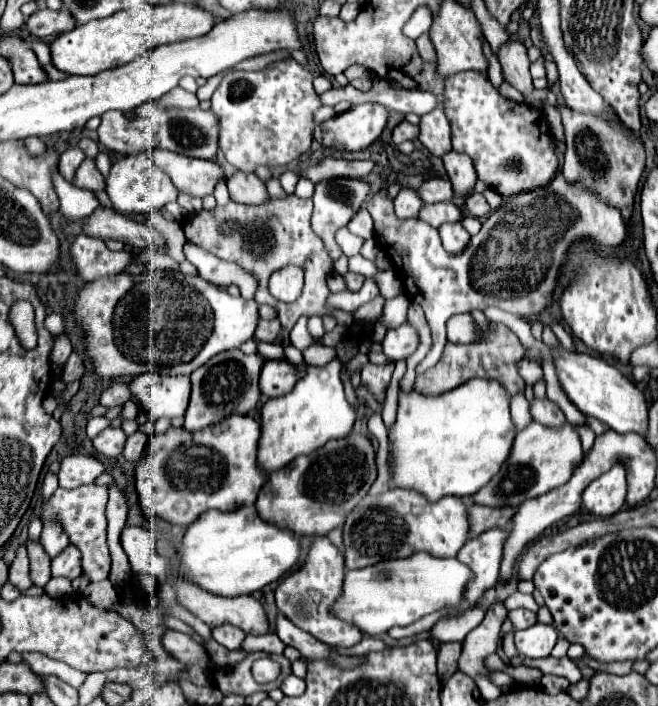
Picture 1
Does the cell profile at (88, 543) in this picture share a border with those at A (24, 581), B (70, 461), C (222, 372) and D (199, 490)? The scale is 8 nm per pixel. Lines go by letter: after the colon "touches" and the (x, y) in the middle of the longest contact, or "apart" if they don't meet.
A: apart
B: touches (75, 488)
C: apart
D: apart

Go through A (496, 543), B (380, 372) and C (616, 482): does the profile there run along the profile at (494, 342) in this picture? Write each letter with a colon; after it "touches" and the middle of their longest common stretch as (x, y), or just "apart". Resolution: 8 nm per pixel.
A: apart
B: apart
C: apart

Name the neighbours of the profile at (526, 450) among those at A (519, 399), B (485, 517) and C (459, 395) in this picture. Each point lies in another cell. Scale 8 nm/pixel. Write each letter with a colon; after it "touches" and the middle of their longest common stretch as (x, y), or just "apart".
A: touches (525, 427)
B: touches (492, 506)
C: touches (499, 469)

